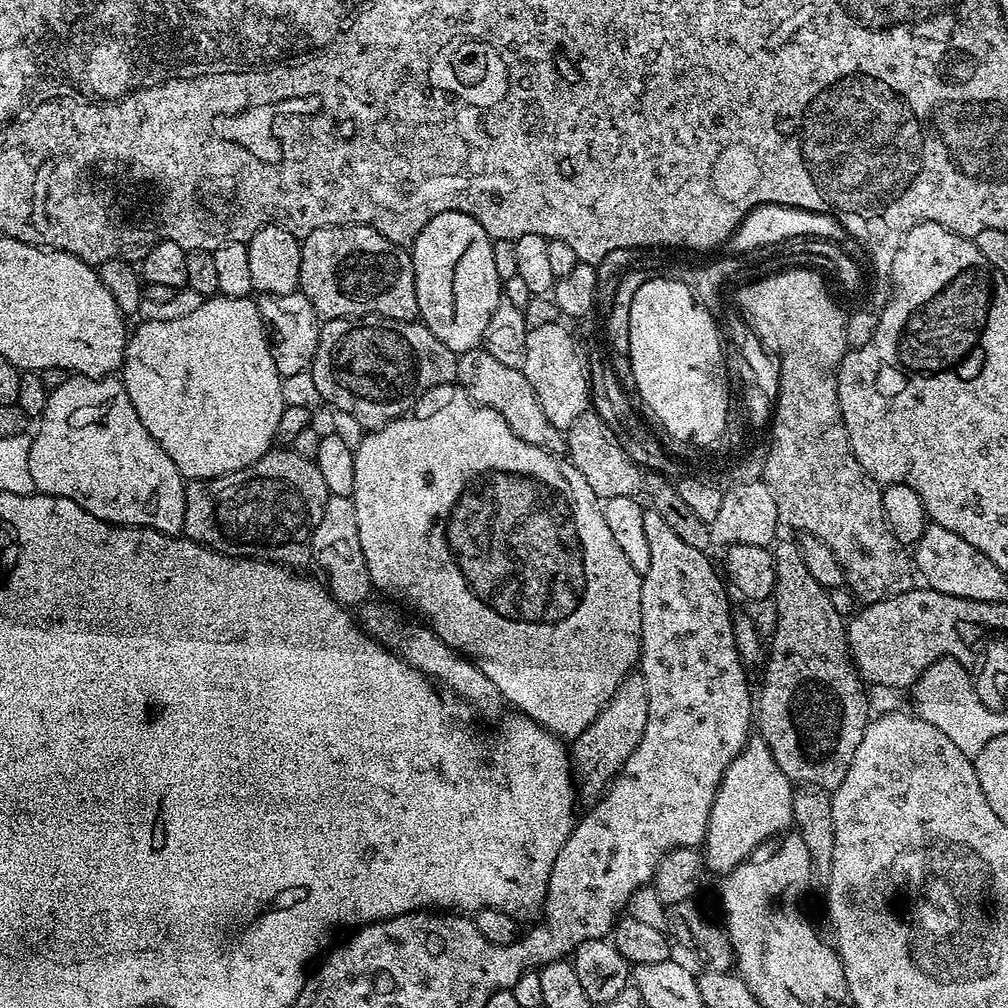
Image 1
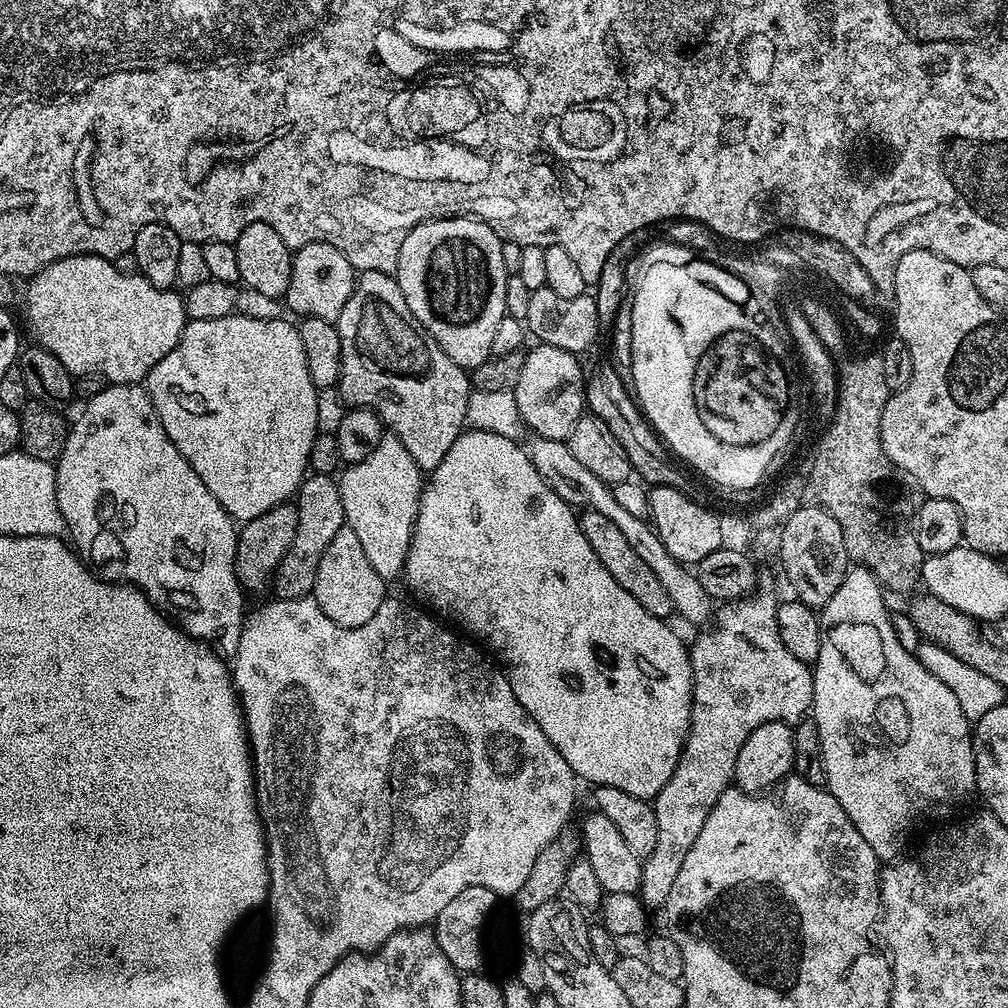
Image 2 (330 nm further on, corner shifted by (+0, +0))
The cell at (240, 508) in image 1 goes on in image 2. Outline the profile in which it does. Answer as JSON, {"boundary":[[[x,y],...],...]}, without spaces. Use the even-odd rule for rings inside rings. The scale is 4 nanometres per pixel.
{"boundary":[[[309,475],[300,485],[294,503],[298,512],[298,530],[292,549],[282,558],[274,577],[275,595],[282,600],[311,593],[314,578],[318,574],[318,562],[322,562],[322,554],[326,554],[326,546],[330,546],[330,538],[334,538],[334,534],[338,534],[338,530],[346,524],[340,486],[331,475]]]}

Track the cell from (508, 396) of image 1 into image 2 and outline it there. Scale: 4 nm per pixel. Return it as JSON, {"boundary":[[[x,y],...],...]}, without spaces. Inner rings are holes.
{"boundary":[[[536,436],[533,441],[530,455],[541,478],[566,503],[577,509],[597,512],[604,518],[610,518],[610,522],[614,522],[614,526],[618,526],[618,530],[622,530],[622,535],[626,538],[626,542],[630,542],[630,547],[638,553],[638,558],[642,558],[642,562],[646,562],[646,566],[650,566],[650,570],[654,570],[658,582],[662,582],[662,590],[666,590],[666,594],[670,598],[673,613],[677,617],[680,615],[688,624],[705,623],[704,625],[707,625],[714,616],[714,599],[702,588],[695,571],[689,565],[679,564],[674,558],[674,554],[670,554],[670,550],[666,550],[662,538],[651,523],[645,517],[630,514],[630,510],[623,508],[622,502],[618,502],[618,498],[614,498],[611,487],[603,484],[594,474],[590,474],[590,470],[586,470],[586,466],[582,466],[582,462],[578,462],[578,458],[574,458],[574,454],[570,454],[565,441],[551,440],[542,436]]]}

